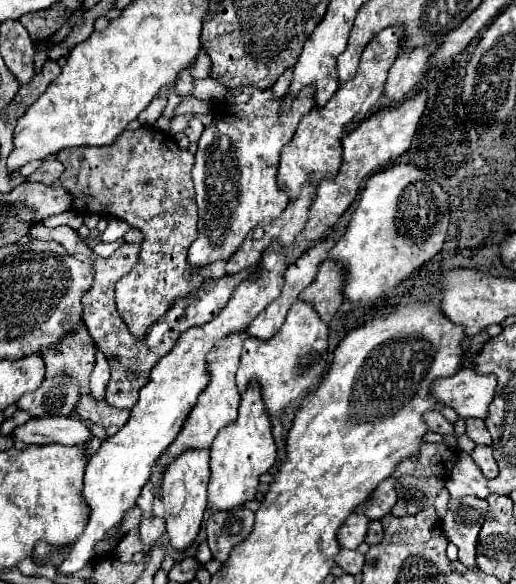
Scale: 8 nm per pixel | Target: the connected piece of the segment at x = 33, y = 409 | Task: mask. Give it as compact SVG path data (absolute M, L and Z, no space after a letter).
M59 377L59 379L45 379L39 391L31 395L23 395L19 399L17 409L27 411L33 419L43 417L69 417L77 403L79 387L75 387L73 379Z

